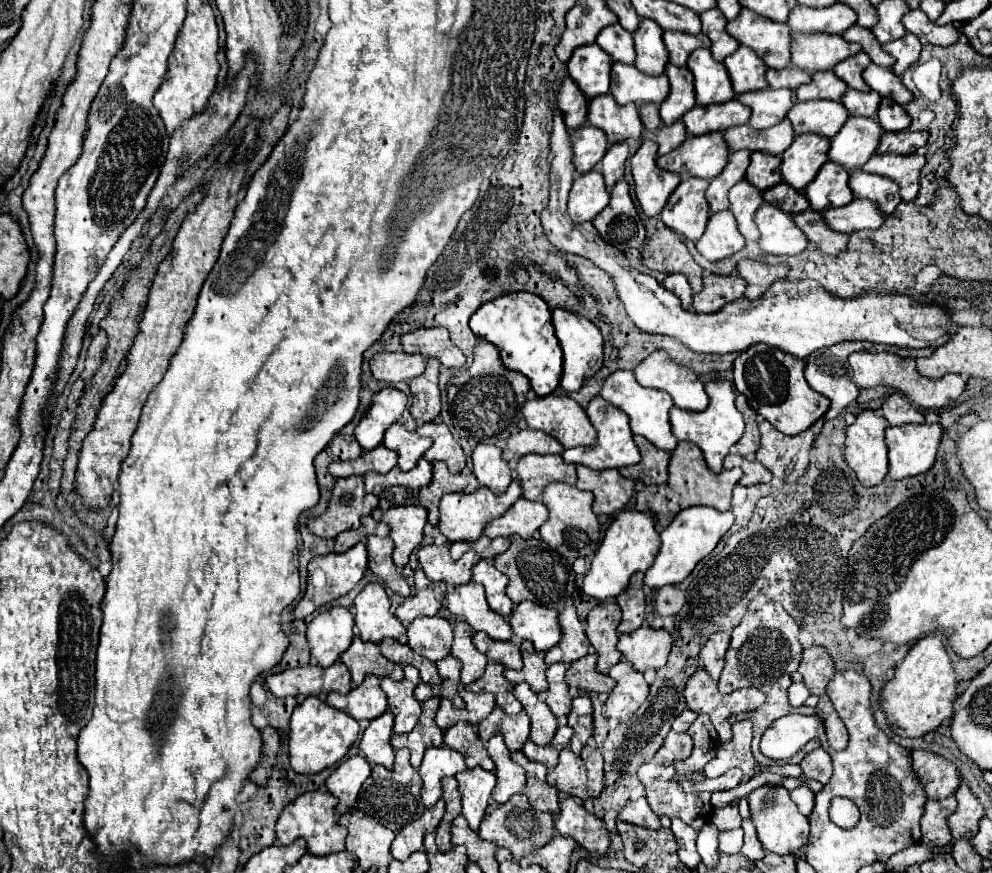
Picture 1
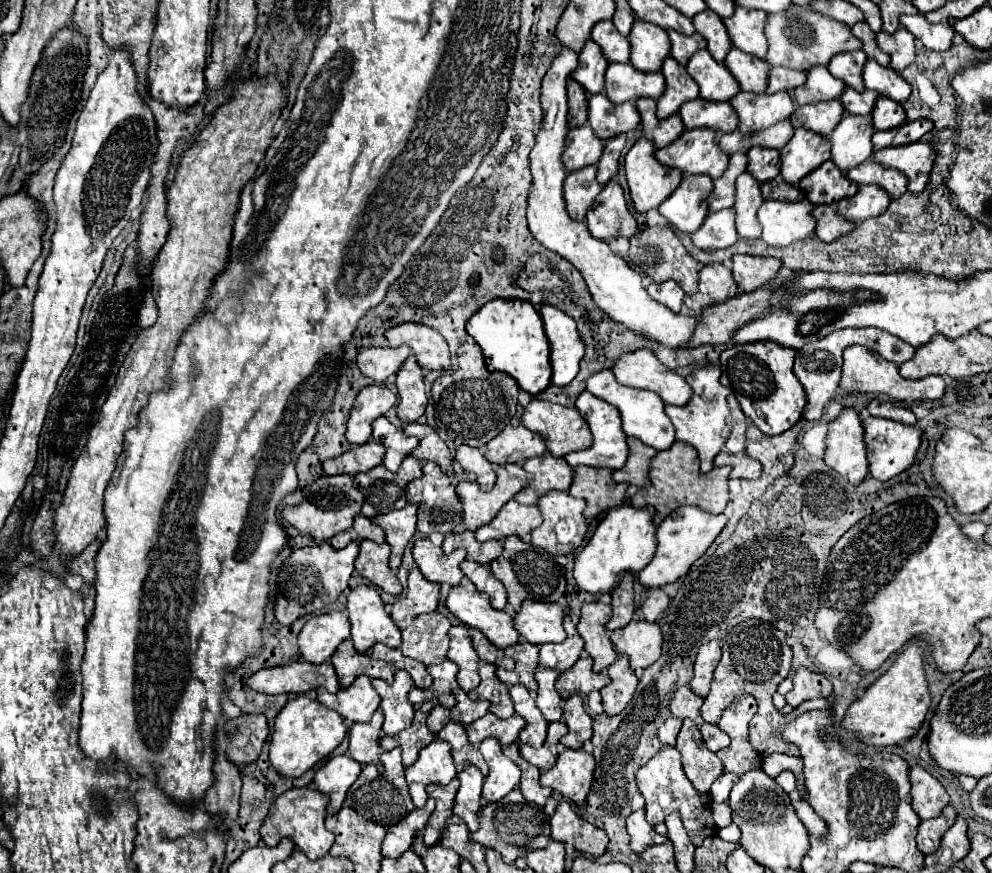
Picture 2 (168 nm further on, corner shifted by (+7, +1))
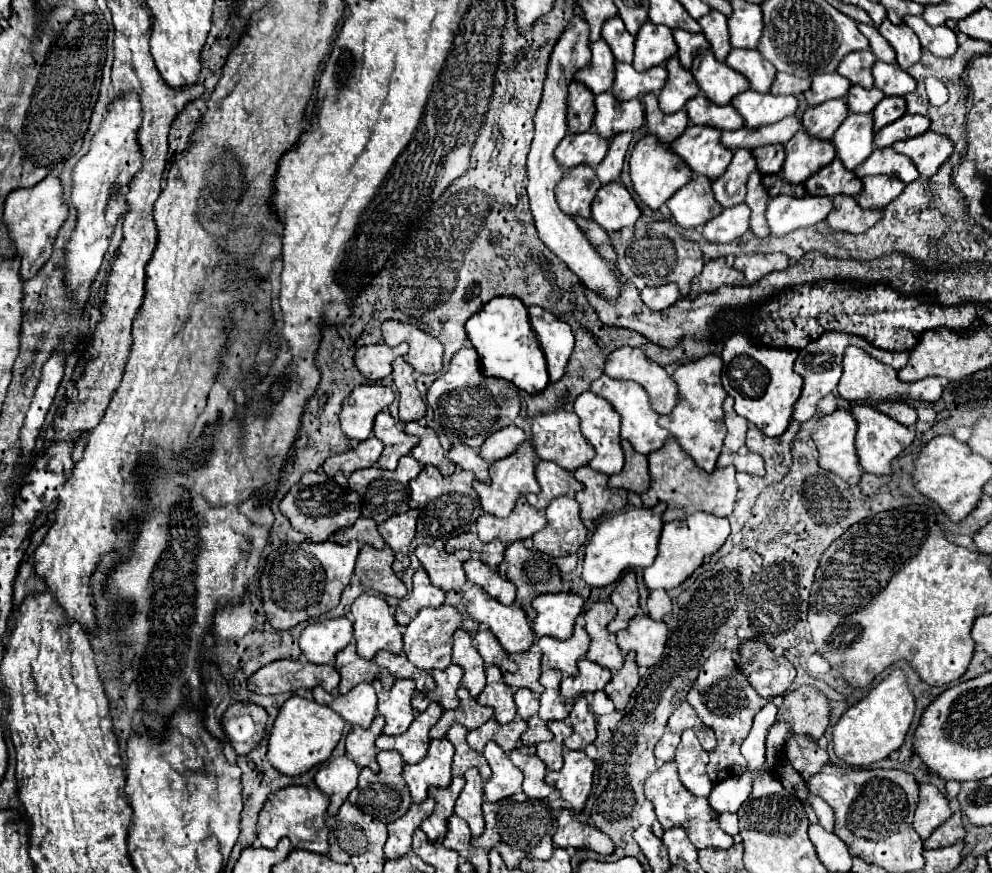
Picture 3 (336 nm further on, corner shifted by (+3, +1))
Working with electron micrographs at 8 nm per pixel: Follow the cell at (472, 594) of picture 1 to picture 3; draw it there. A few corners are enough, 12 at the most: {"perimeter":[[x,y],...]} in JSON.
{"perimeter":[[474,584],[462,592],[470,618],[508,654],[532,646],[520,606],[504,606]]}

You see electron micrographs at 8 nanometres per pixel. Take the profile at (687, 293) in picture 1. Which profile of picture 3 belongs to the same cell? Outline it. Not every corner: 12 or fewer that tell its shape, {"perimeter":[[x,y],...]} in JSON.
{"perimeter":[[676,284],[642,290],[652,310],[666,310],[680,298]]}

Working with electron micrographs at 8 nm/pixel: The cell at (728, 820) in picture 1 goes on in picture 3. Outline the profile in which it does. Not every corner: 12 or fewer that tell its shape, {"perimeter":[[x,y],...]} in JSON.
{"perimeter":[[734,812],[720,814],[720,828],[730,836],[738,834],[738,816]]}

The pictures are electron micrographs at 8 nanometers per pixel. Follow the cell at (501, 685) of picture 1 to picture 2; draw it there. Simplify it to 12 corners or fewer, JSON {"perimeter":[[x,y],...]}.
{"perimeter":[[480,662],[480,686],[468,696],[488,700],[492,714],[510,718],[508,688],[496,678],[496,666]]}

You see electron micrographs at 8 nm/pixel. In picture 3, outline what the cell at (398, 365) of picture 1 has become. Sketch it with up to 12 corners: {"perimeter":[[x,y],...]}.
{"perimeter":[[408,344],[362,346],[358,370],[372,382],[392,374],[392,362]]}

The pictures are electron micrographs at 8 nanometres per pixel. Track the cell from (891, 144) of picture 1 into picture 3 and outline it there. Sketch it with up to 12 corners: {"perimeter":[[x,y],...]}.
{"perimeter":[[906,114],[874,136],[876,148],[920,136],[926,116]]}

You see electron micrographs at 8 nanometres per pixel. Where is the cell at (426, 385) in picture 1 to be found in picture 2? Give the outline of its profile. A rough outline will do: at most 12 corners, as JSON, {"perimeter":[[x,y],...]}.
{"perimeter":[[414,356],[396,372],[402,422],[416,422],[426,410],[424,374]]}

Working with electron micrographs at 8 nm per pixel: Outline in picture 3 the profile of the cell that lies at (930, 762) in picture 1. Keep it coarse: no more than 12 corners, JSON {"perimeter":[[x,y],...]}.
{"perimeter":[[922,782],[914,828],[926,840],[952,810],[934,784]]}

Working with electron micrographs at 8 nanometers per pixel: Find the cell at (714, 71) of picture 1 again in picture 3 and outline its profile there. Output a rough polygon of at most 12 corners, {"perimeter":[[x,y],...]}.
{"perimeter":[[700,52],[690,70],[706,98],[730,104],[750,88],[740,72]]}

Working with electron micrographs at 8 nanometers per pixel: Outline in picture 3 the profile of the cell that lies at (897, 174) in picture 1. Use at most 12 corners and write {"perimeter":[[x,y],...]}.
{"perimeter":[[924,132],[892,146],[920,176],[934,176],[952,154],[948,136]]}

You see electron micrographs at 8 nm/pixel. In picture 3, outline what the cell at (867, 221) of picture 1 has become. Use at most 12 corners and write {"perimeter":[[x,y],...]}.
{"perimeter":[[866,176],[856,202],[884,210],[904,190],[894,176]]}

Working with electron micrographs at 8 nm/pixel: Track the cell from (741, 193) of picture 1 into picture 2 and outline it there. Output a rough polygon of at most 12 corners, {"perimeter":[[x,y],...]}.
{"perimeter":[[748,172],[736,180],[736,228],[740,238],[760,238],[756,218],[764,198]]}

